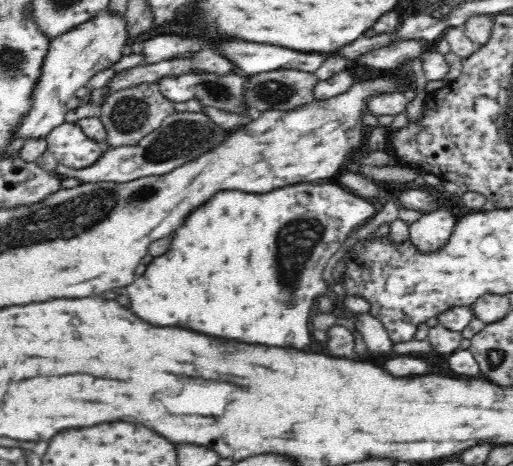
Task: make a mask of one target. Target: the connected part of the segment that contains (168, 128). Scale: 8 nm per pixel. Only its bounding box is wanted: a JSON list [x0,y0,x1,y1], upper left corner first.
[52,113,230,183]

